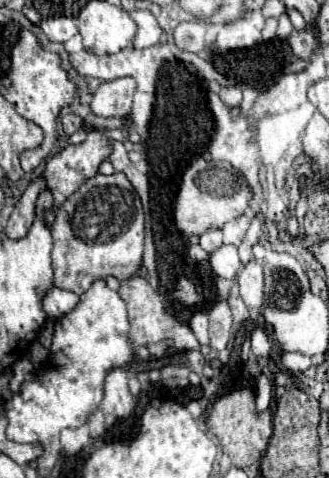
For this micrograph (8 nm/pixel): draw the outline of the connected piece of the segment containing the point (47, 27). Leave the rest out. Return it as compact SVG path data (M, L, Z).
M23 9L23 13L29 17L31 23L39 25L41 31L47 35L49 41L65 43L77 33L77 25L69 17L43 17L37 9Z

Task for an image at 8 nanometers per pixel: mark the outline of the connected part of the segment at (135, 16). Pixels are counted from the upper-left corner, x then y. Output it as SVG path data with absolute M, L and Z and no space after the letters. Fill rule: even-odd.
M131 11L131 19L137 23L137 35L133 41L135 49L151 47L161 41L163 31L161 31L157 19L149 11Z

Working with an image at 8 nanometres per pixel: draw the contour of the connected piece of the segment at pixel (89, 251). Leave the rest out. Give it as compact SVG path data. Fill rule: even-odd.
M97 173L85 181L63 205L57 209L53 231L53 285L59 289L85 293L93 281L109 275L119 281L129 279L141 267L143 255L143 207L137 191L123 173Z

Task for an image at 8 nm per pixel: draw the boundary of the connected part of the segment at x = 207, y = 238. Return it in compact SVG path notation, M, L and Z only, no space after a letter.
M211 229L211 231L203 233L199 245L201 245L207 253L213 253L215 249L219 249L219 247L223 245L223 241L221 241L221 231L219 231L219 229Z

